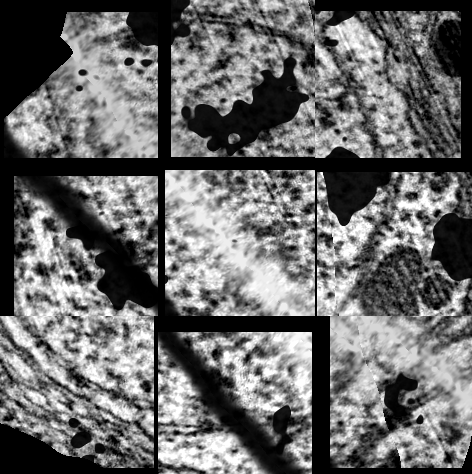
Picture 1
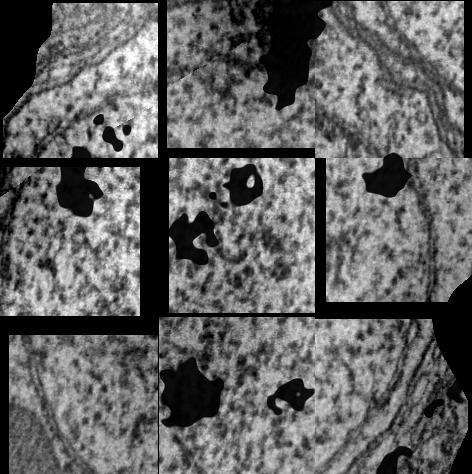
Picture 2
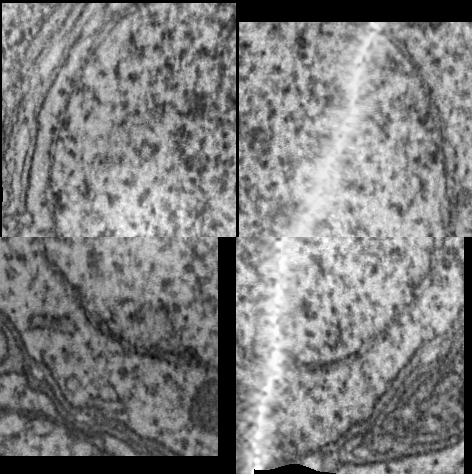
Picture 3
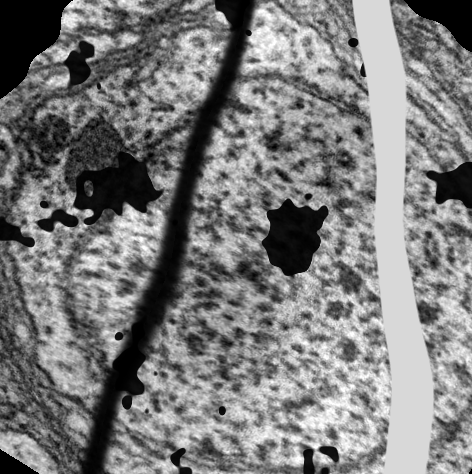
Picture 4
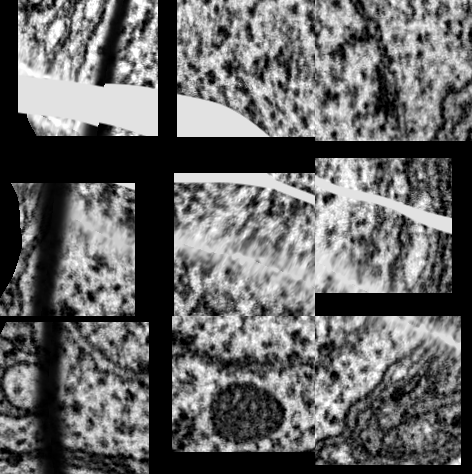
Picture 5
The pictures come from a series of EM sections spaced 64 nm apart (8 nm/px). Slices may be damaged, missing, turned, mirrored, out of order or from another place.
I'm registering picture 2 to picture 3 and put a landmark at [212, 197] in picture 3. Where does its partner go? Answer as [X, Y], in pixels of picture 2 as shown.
[267, 279]

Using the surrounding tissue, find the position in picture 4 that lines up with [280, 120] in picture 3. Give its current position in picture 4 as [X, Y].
[314, 350]

